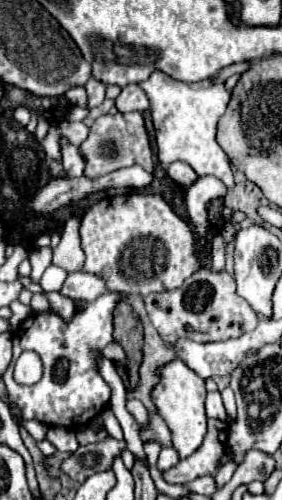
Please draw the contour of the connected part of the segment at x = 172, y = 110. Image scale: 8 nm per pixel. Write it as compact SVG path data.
M152 71L152 75L142 81L140 87L150 99L160 163L166 167L174 161L184 161L198 175L212 175L220 179L228 189L232 189L234 175L230 169L230 159L216 143L216 125L230 101L230 91L224 87L224 83L214 83L212 79L182 83L162 71Z

